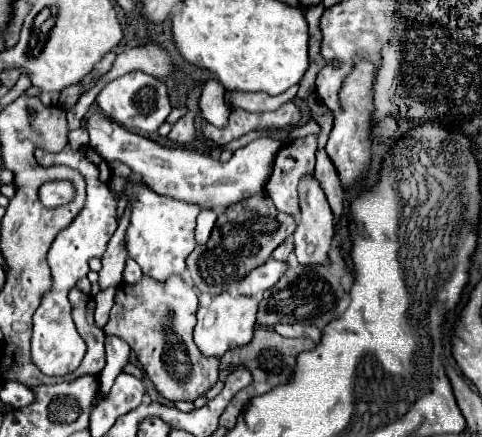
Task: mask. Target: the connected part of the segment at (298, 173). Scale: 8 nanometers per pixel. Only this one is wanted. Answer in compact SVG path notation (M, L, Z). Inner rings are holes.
M307 135L283 145L275 157L273 173L265 185L277 211L299 217L299 183L301 177L315 171L317 135Z

